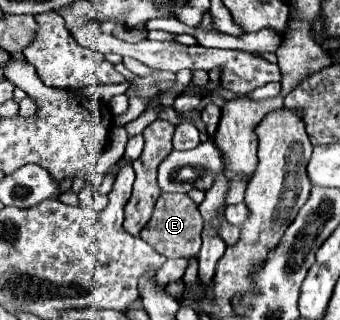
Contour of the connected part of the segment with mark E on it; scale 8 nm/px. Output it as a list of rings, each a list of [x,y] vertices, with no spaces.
[[[161,194],[153,216],[139,232],[139,238],[151,244],[159,254],[167,258],[181,258],[181,256],[193,256],[199,252],[201,230],[203,230],[203,218],[199,216],[197,204],[187,194]]]

